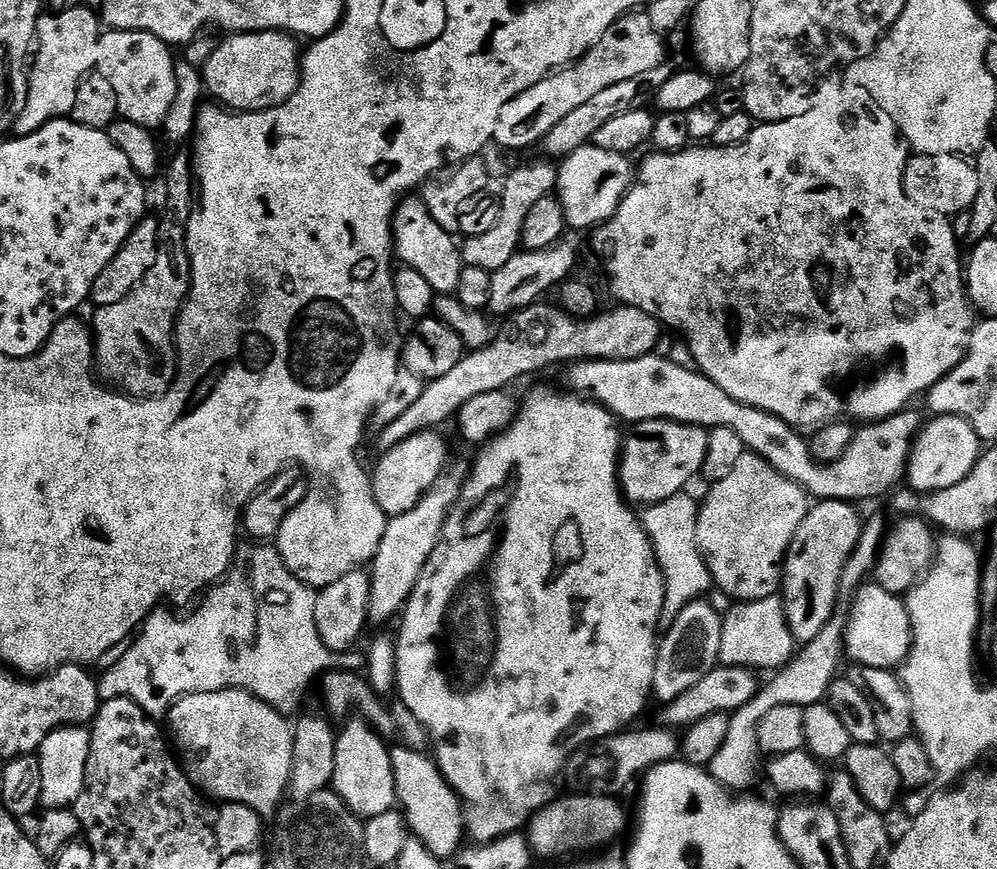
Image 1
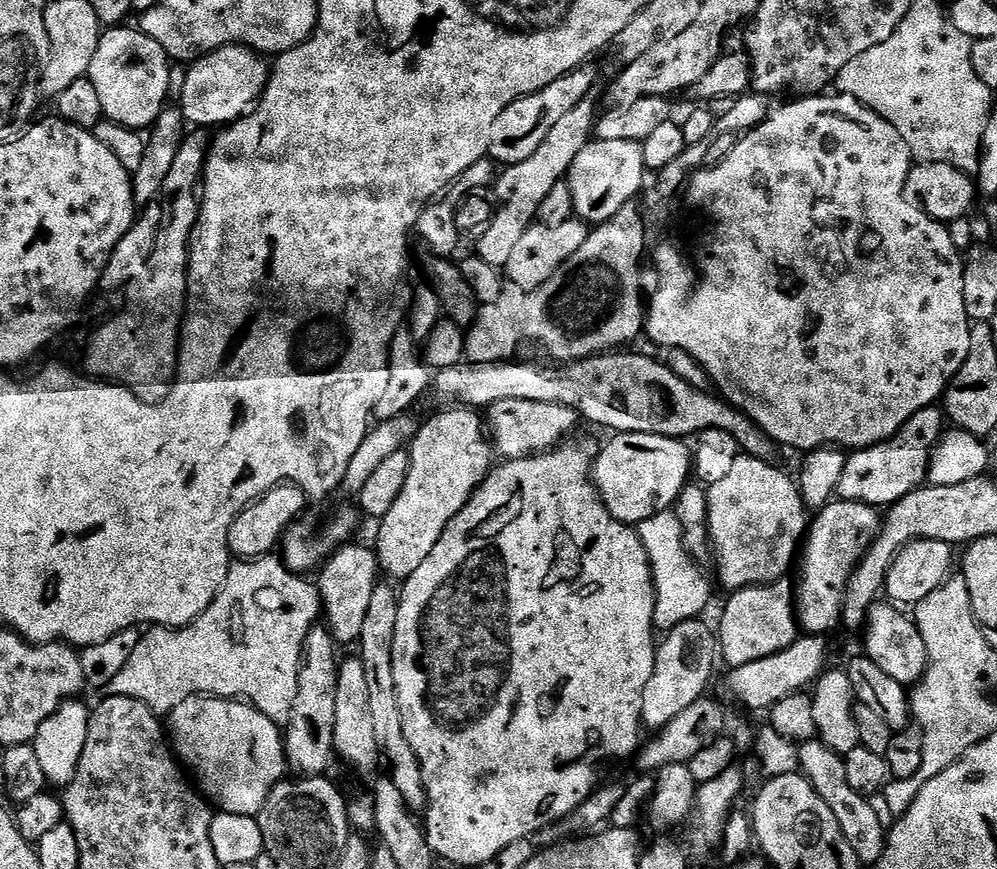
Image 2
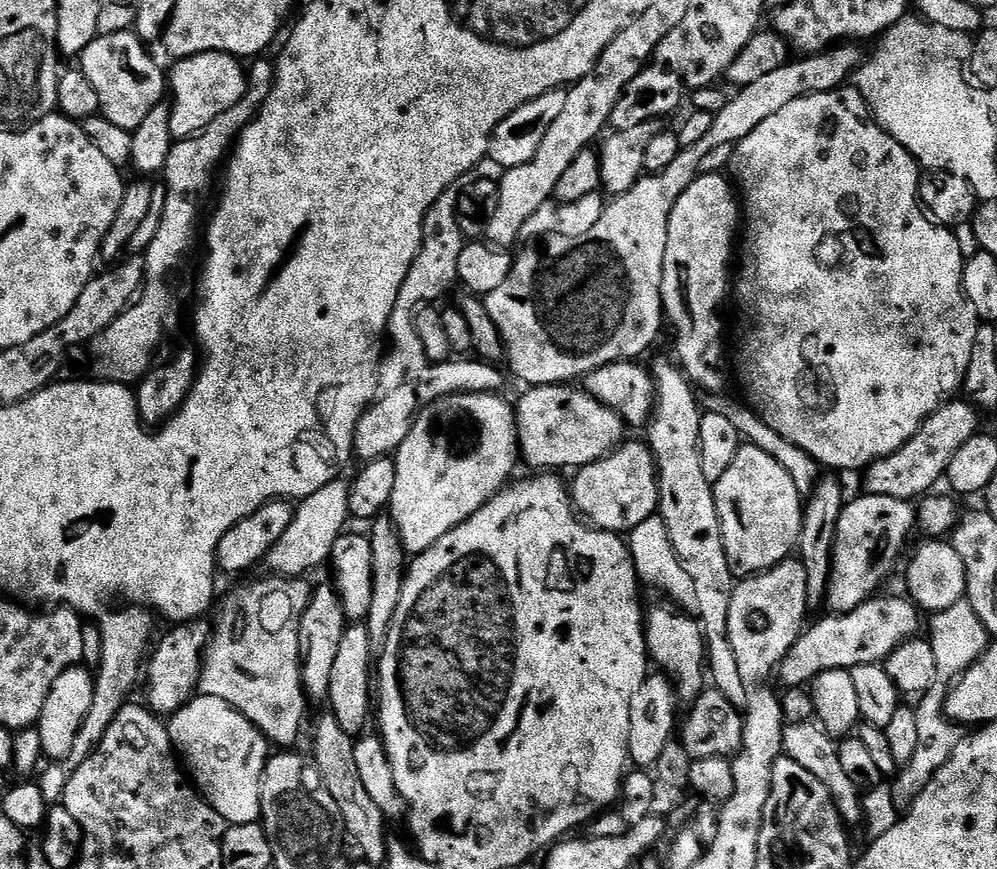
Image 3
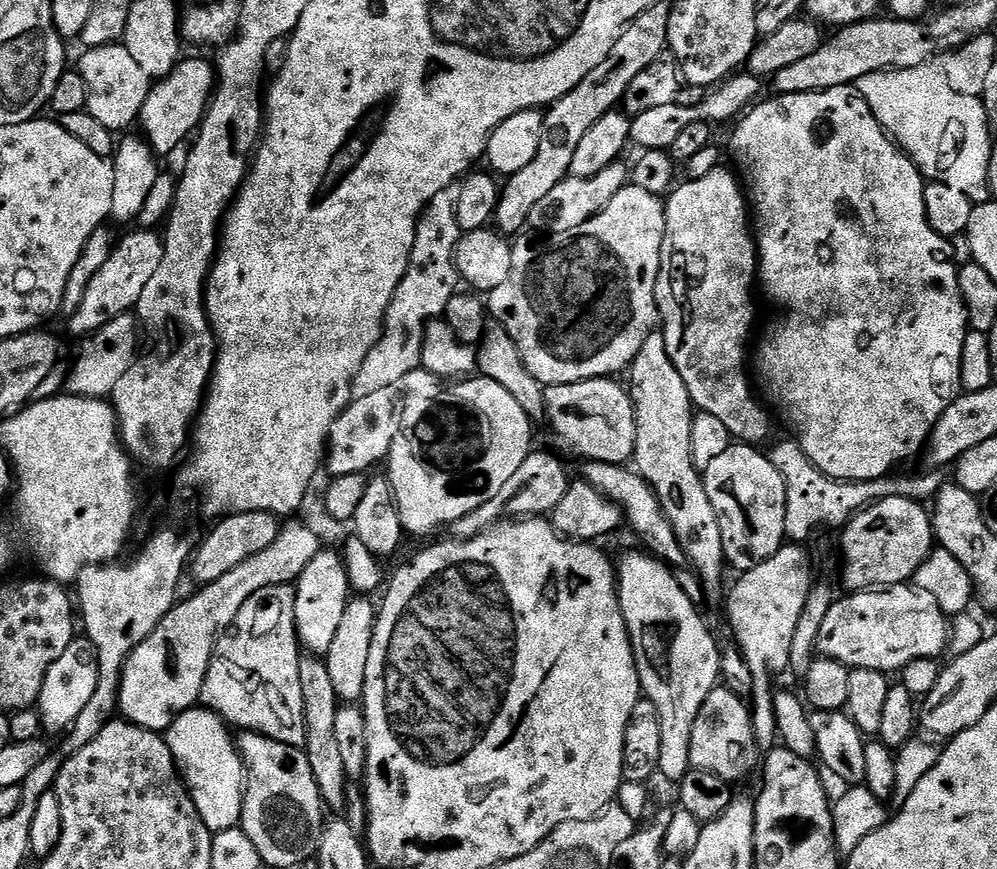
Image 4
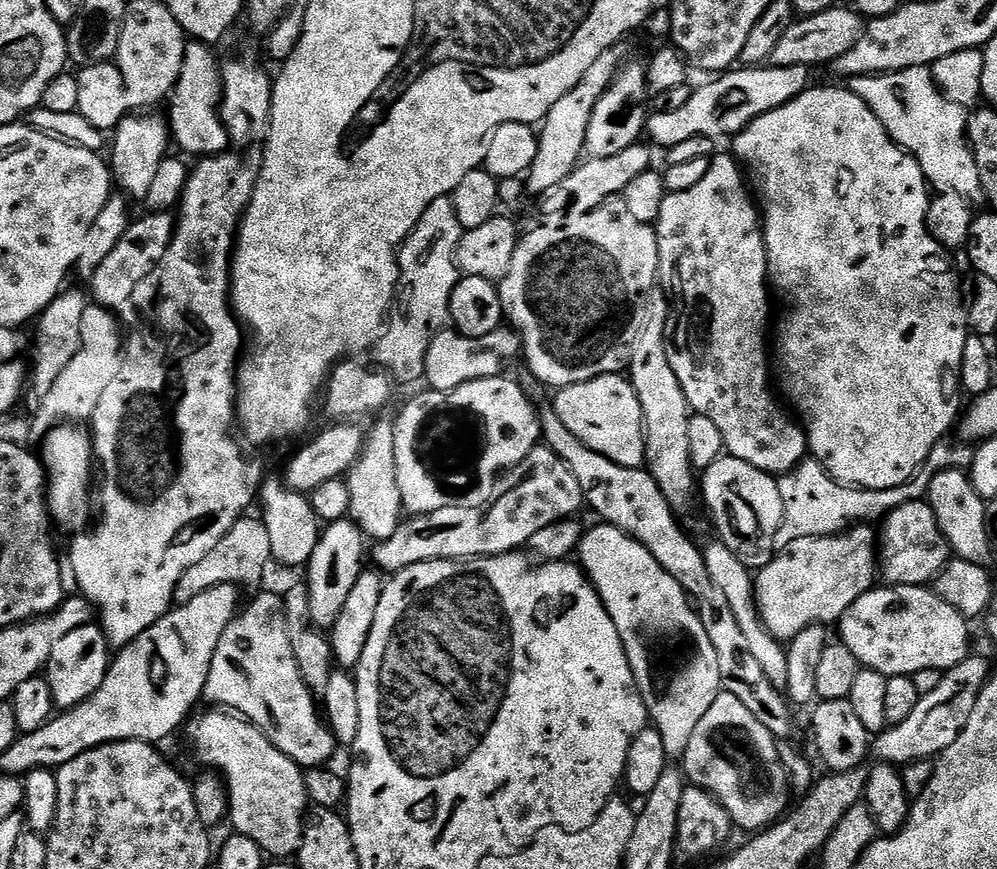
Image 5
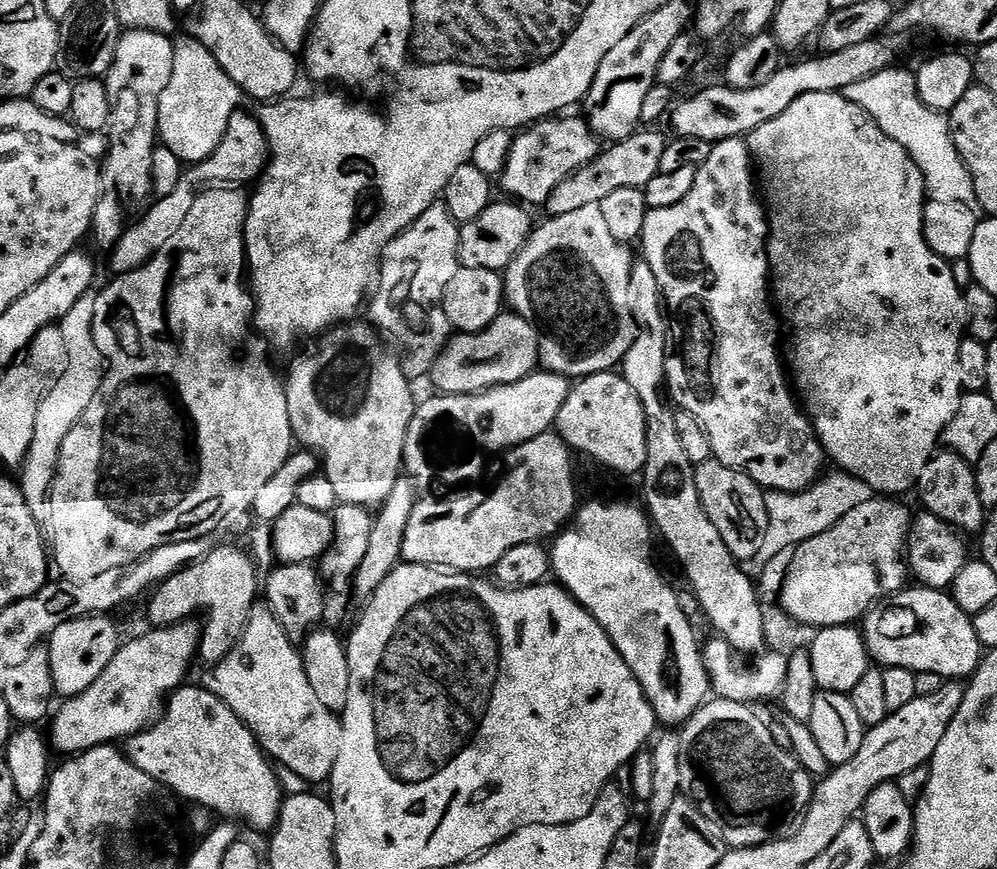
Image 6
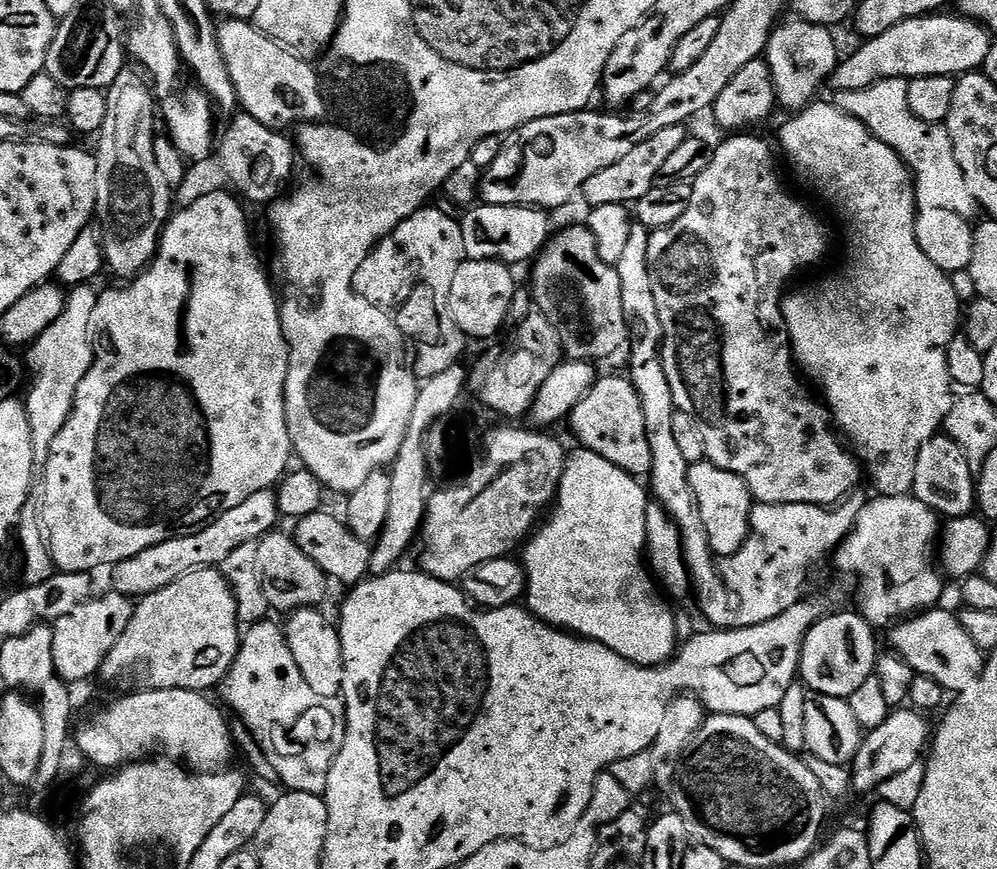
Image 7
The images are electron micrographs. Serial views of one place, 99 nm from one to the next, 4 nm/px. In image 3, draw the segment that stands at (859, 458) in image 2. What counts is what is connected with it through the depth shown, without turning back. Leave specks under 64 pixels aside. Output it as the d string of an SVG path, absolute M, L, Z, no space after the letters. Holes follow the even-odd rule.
M953 398L947 401L941 408L934 410L930 416L927 416L920 429L910 438L910 442L906 442L901 448L894 450L894 454L868 465L863 473L863 476L865 475L863 491L869 496L885 496L886 498L898 498L909 502L929 495L935 489L932 487L939 480L941 483L945 479L954 454L958 454L958 450L981 431L980 420L976 416L979 416L977 409L973 408L967 400Z

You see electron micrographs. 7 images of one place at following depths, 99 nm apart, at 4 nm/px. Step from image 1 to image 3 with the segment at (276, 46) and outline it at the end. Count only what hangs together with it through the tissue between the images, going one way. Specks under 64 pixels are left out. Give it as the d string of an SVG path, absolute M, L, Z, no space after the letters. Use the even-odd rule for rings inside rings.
M207 51L206 54L188 56L175 61L168 74L168 92L174 102L169 103L169 122L173 139L184 139L200 132L215 118L230 110L242 100L248 85L247 71L241 61L220 51Z

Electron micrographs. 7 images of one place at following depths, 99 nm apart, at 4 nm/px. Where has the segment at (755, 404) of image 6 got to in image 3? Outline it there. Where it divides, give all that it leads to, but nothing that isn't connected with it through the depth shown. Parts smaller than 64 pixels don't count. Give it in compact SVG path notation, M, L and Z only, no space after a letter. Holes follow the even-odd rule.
M720 174L715 175L699 175L694 183L686 186L686 190L682 194L682 198L678 198L674 202L674 210L670 214L670 222L668 223L668 233L666 234L666 258L664 259L664 269L662 270L662 290L660 297L664 303L664 315L667 323L672 323L672 328L676 331L676 356L679 367L682 369L684 376L697 389L705 388L708 392L720 392L724 388L724 324L720 321L720 307L724 304L724 299L729 299L730 296L730 280L728 284L728 267L733 267L734 256L732 260L732 243L737 243L738 240L738 225L742 220L742 212L738 207L738 196L734 191L733 185L723 180L724 176Z

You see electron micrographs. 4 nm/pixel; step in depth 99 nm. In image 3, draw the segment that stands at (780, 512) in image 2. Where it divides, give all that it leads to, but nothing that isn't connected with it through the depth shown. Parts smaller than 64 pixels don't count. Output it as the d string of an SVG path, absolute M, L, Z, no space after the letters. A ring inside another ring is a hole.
M745 443L734 454L734 462L714 481L717 516L720 519L722 542L729 562L729 570L736 578L757 576L759 572L769 572L783 560L789 559L797 551L804 517L804 505L800 491L794 486L794 478L766 450L758 450L750 443Z

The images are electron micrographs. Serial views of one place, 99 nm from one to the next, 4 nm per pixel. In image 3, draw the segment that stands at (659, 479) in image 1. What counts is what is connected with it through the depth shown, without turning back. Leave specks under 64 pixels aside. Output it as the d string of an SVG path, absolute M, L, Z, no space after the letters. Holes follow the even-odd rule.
M629 439L608 455L579 469L570 480L572 507L593 528L604 532L627 534L657 515L660 507L659 478L655 458L647 443Z

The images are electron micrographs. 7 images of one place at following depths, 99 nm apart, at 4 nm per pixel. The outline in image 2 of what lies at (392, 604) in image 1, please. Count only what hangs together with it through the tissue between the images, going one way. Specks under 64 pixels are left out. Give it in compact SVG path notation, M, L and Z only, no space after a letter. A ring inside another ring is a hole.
M452 406L449 412L440 412L421 423L420 429L407 449L408 473L406 482L390 510L379 521L380 533L376 536L374 551L376 562L381 573L384 572L396 582L408 579L422 561L438 546L438 538L446 530L446 526L466 506L466 502L476 492L477 486L486 479L494 467L494 449L486 439L486 424L479 411L463 406Z

